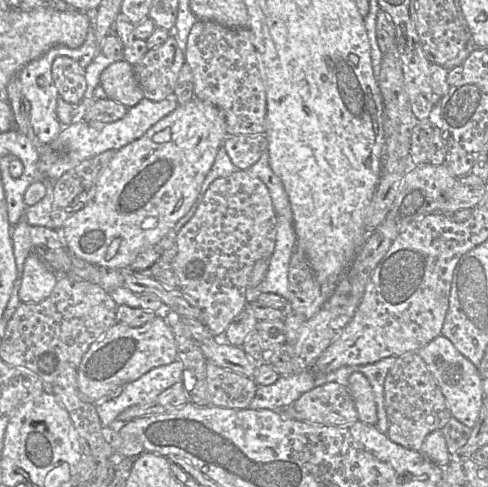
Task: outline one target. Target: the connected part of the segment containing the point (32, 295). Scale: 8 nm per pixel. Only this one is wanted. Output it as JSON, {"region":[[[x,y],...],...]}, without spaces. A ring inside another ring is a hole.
{"region":[[[36,252],[27,257],[24,265],[19,298],[22,303],[39,303],[52,293],[57,275],[41,260]]]}

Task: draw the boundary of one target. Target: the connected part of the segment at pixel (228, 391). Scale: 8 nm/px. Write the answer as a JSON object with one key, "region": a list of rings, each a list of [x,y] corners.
{"region":[[[208,361],[206,382],[210,406],[230,409],[249,408],[258,387],[252,379]]]}

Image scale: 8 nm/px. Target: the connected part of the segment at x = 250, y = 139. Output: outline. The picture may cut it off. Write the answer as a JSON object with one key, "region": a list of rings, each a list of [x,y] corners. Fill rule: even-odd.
{"region":[[[265,134],[228,136],[222,147],[238,170],[246,170],[267,150],[267,138]]]}

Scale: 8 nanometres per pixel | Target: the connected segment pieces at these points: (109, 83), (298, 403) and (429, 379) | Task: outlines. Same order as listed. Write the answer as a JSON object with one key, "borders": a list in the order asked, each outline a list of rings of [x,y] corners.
{"borders":[[[[123,58],[109,65],[100,76],[101,87],[106,96],[127,108],[135,106],[143,93],[133,73],[133,66]]],[[[336,382],[305,392],[289,408],[281,411],[316,426],[346,426],[358,420],[350,392]]],[[[416,352],[396,357],[385,378],[384,400],[389,422],[400,428],[409,447],[416,451],[421,451],[430,433],[441,431],[452,417],[439,385]]]]}

